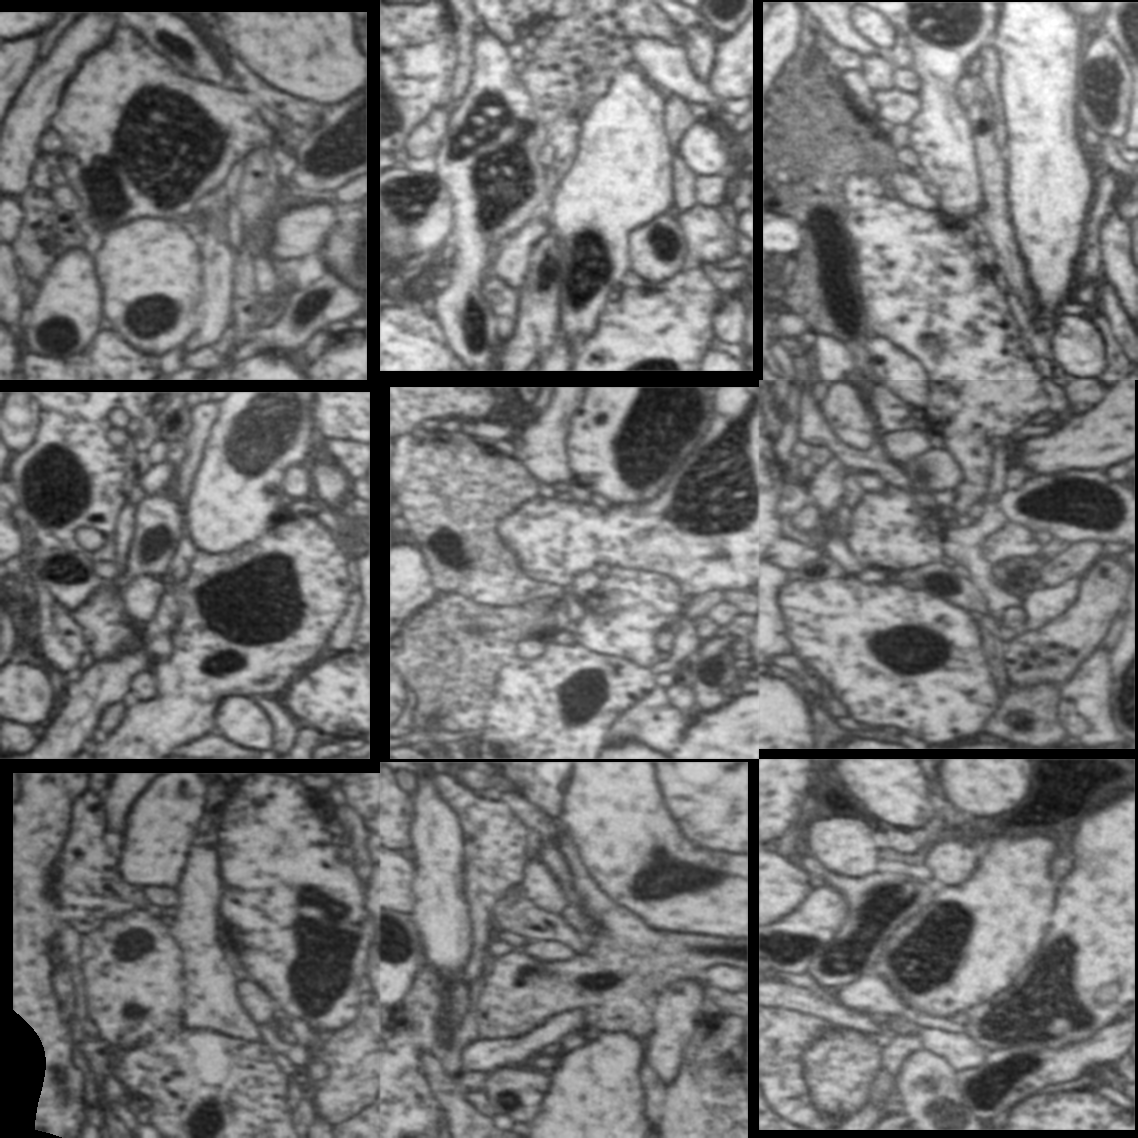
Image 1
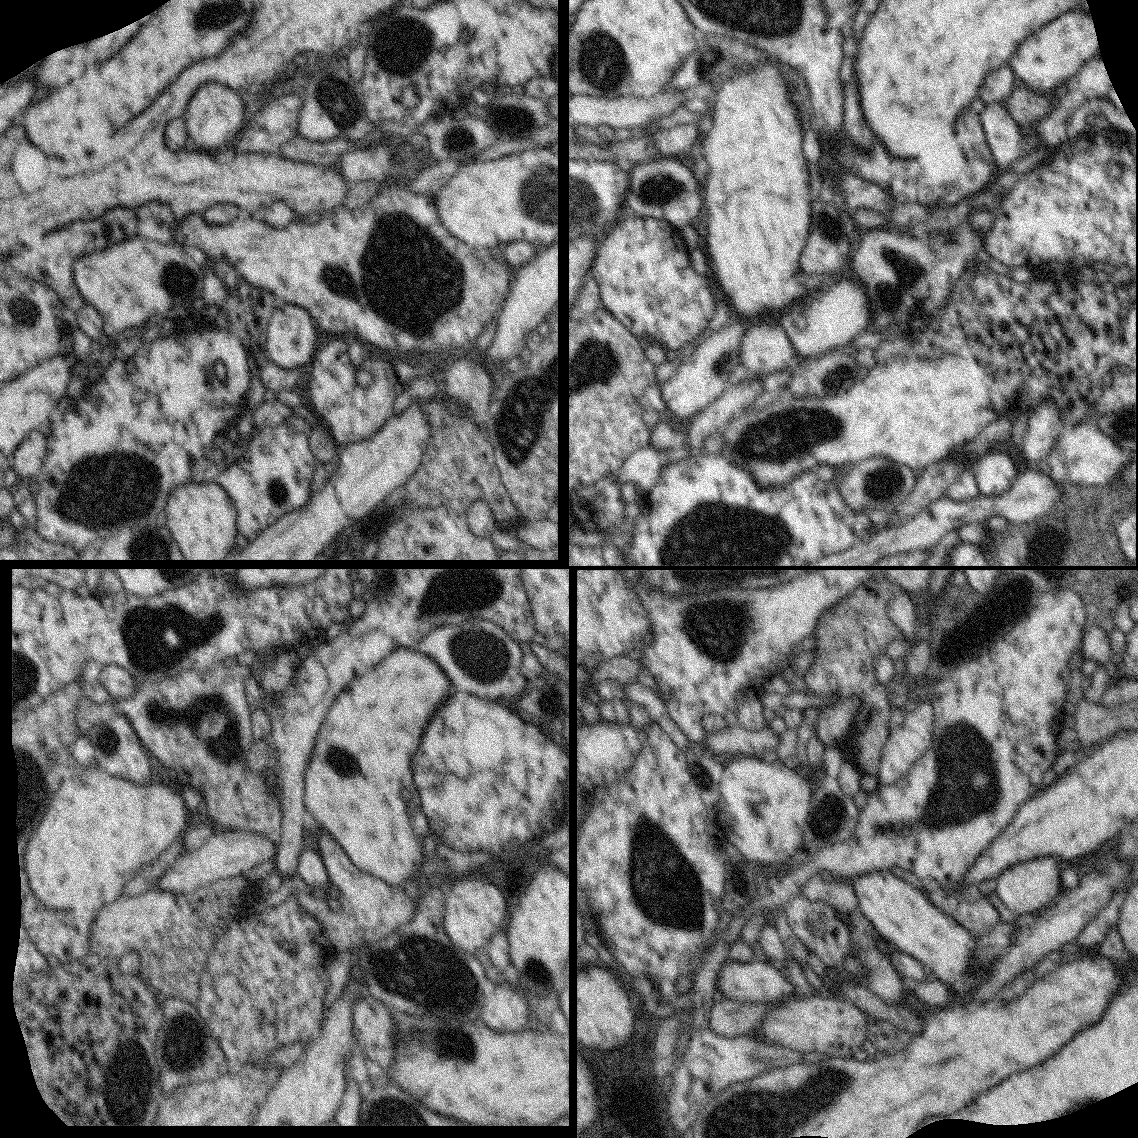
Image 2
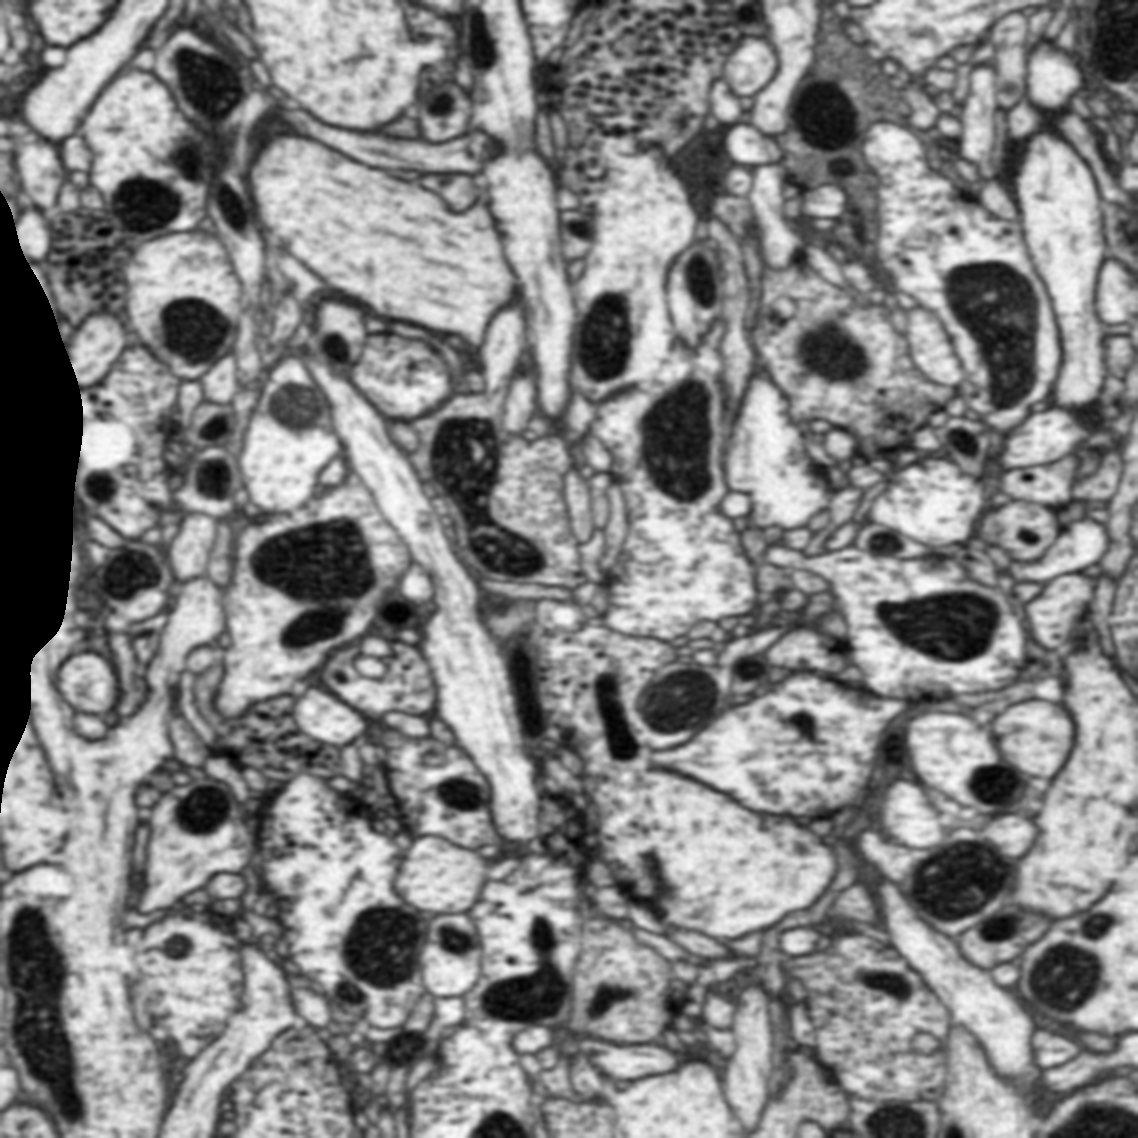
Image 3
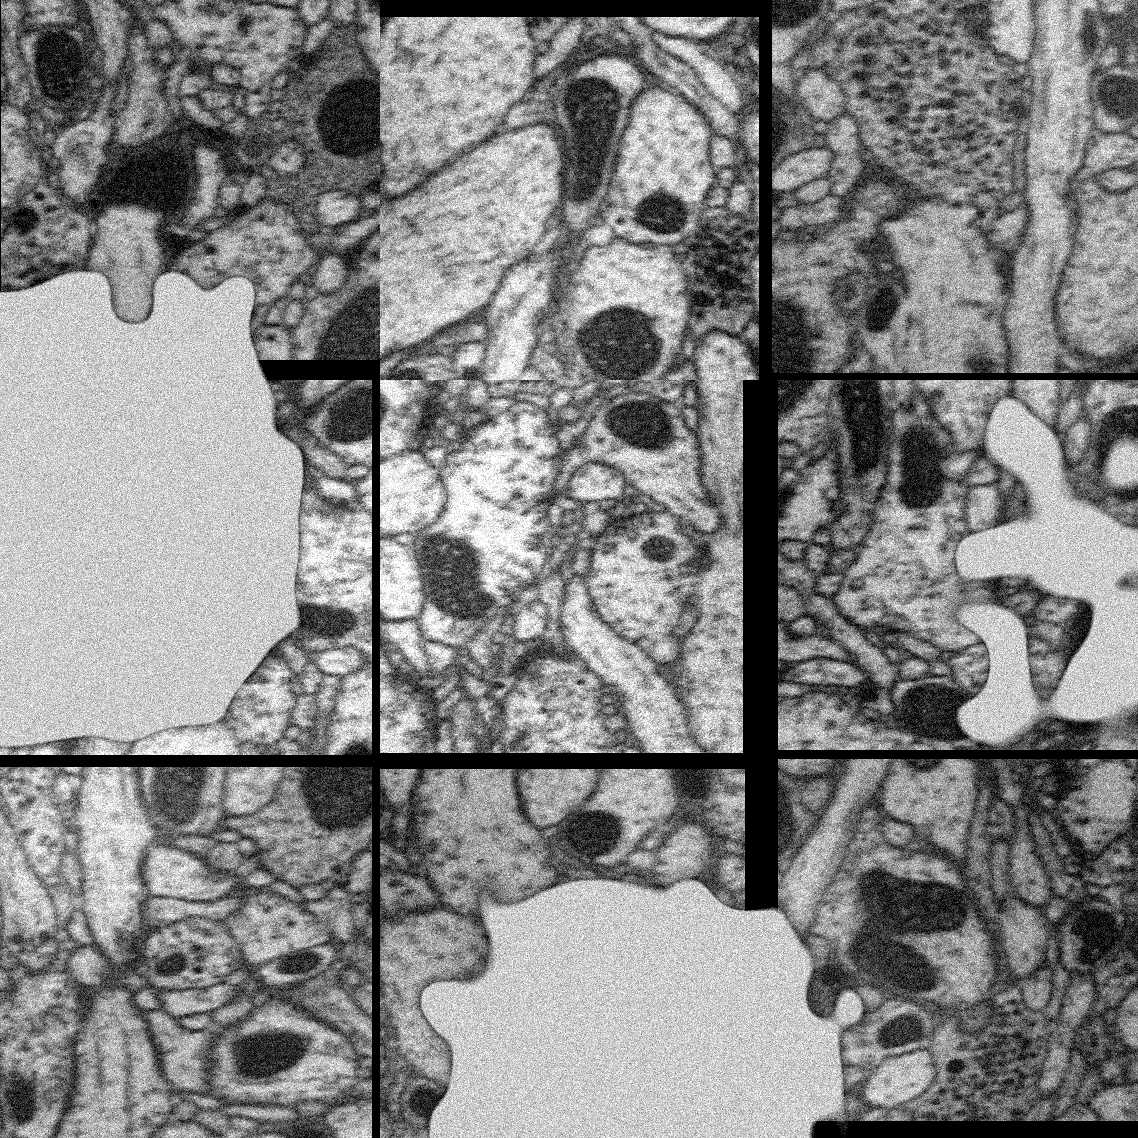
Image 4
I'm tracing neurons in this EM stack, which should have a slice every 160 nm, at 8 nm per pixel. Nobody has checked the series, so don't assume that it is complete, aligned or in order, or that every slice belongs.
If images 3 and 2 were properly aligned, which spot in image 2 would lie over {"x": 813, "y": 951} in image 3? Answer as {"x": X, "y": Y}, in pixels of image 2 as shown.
{"x": 307, "y": 873}

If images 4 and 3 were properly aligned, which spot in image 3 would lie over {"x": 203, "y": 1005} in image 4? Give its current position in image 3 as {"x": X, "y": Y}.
{"x": 989, "y": 579}

